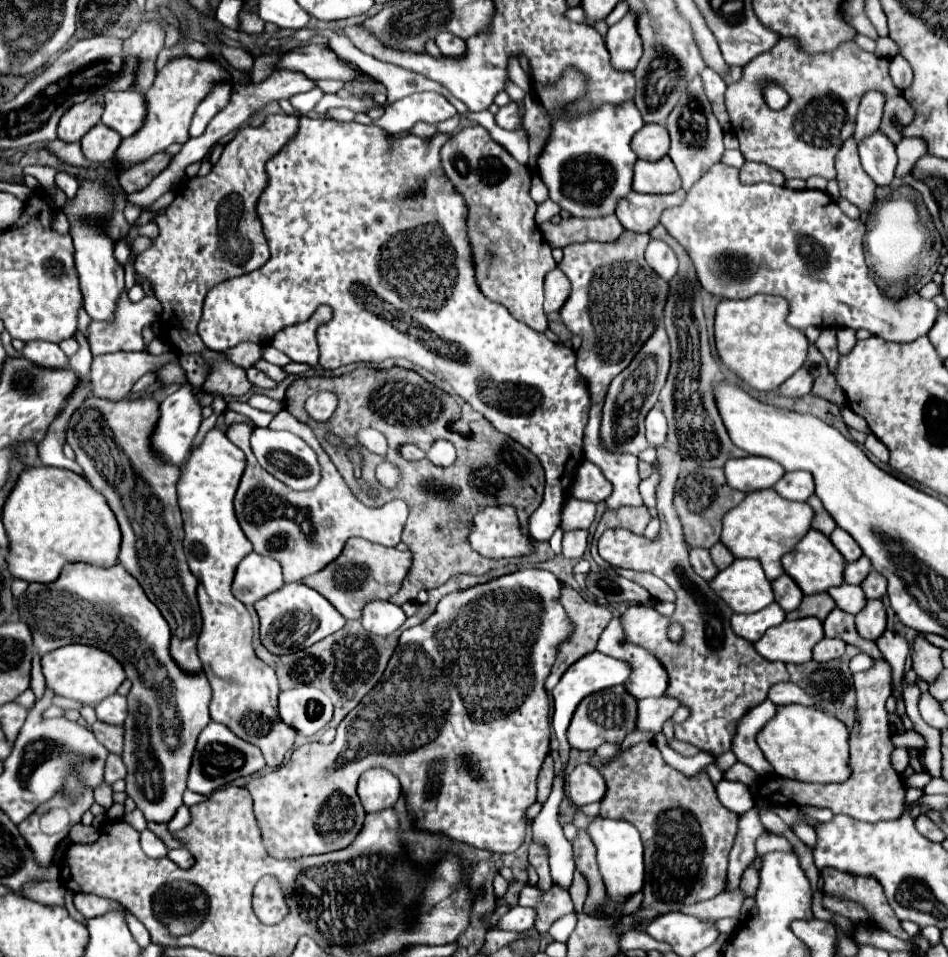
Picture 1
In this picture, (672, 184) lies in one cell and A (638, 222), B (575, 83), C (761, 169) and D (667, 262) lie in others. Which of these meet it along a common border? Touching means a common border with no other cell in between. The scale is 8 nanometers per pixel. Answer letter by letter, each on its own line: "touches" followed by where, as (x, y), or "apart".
A: touches (655, 193)
B: touches (633, 174)
C: apart
D: apart

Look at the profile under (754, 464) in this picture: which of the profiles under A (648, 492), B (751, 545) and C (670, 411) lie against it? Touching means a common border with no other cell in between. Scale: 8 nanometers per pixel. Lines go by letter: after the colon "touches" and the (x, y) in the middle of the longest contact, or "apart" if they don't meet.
A: apart
B: touches (759, 490)
C: touches (733, 458)

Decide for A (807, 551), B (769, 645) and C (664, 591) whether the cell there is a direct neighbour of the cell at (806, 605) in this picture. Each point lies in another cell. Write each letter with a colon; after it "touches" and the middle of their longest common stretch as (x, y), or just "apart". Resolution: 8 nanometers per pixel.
A: touches (815, 593)
B: touches (806, 616)
C: apart

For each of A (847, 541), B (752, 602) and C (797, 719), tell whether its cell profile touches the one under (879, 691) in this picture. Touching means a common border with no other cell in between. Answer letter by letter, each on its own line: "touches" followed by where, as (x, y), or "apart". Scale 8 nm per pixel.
A: apart
B: apart
C: touches (825, 783)

